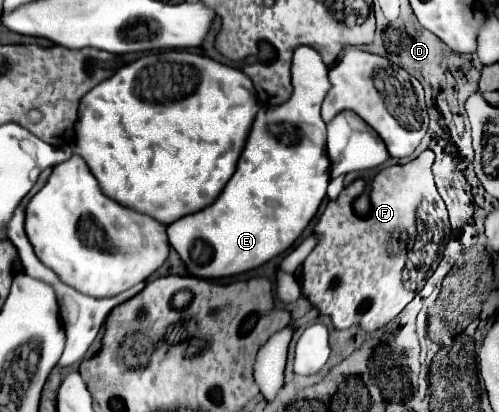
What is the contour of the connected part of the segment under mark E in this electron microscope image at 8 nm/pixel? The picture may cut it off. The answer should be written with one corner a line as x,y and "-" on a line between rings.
301,45
295,55
293,55
293,65
291,65
291,75
293,75
293,95
287,103
283,105
277,105
277,107
263,107
259,113
257,113
257,119
253,123
253,129
249,133
249,139
247,139
247,145
239,157
239,163
237,163
237,173
229,179
229,183
225,185
225,189
221,191
221,195
217,197
217,201
213,205
209,205
207,209
201,209
199,213
191,213
175,223
171,223
167,227
167,237
169,237
169,243
173,245
173,249
179,253
181,261
185,263
187,271
193,275
193,277
201,277
201,279
219,279
219,277
231,277
231,275
239,275
239,273
245,273
245,271
251,271
263,263
267,263
269,259
273,259
275,255
287,251
295,239
303,233
303,229
309,225
309,221
315,217
323,197
325,197
325,191
327,191
327,185
329,185
329,161
327,161
327,153
325,153
325,123
321,119
321,103
327,95
327,91
331,89
331,83
329,83
329,67
323,63
323,59
319,57
319,53
313,49
313,47
307,47
307,45

